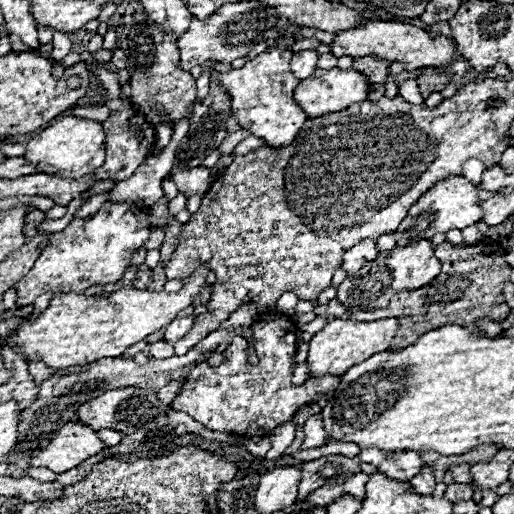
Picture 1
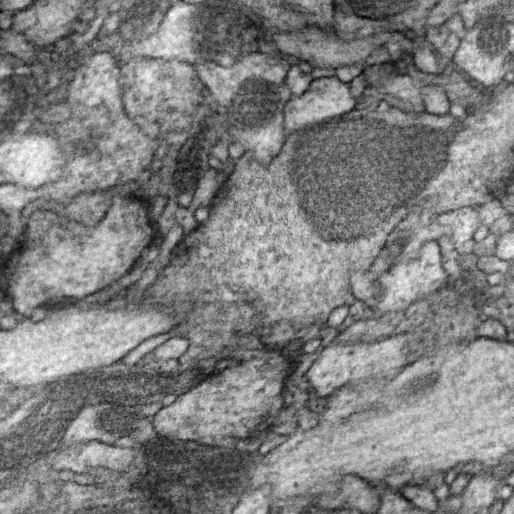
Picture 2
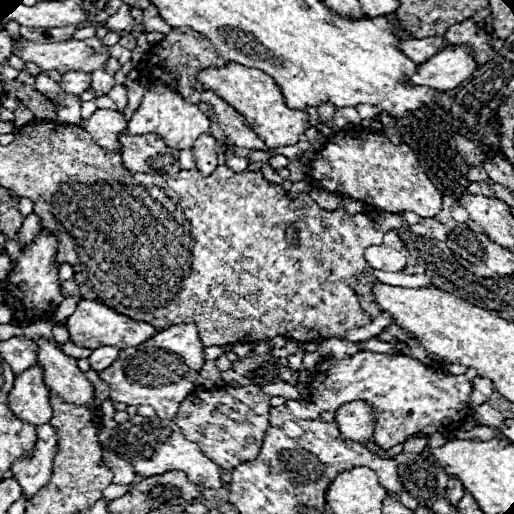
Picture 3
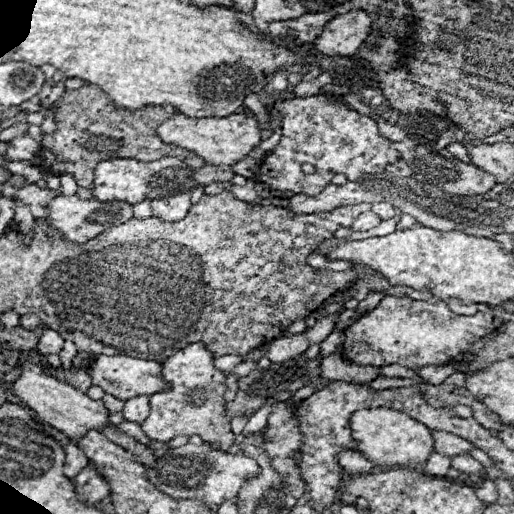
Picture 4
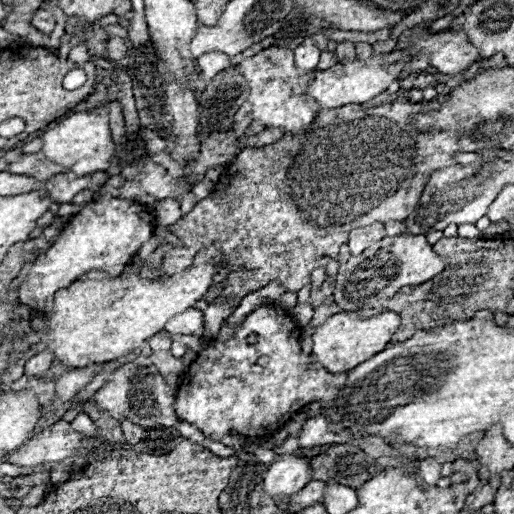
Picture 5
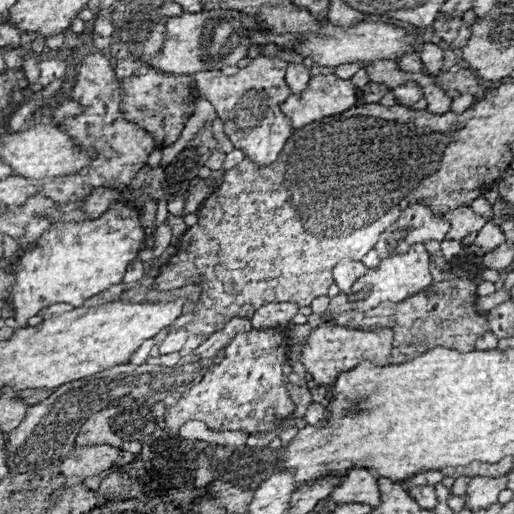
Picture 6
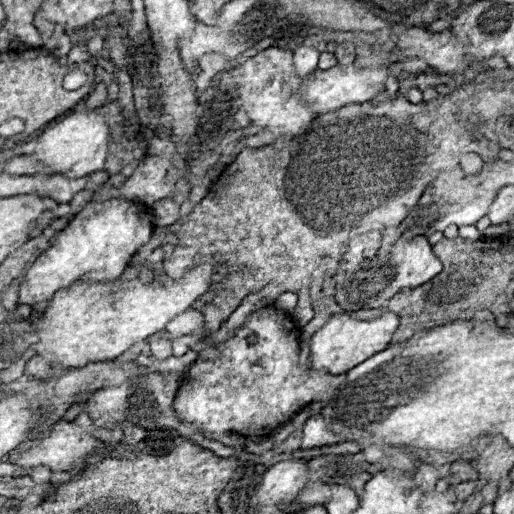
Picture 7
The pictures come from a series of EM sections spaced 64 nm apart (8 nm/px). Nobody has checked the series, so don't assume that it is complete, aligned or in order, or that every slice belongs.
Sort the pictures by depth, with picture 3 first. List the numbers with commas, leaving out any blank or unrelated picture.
3, 2, 6, 4, 1, 7, 5

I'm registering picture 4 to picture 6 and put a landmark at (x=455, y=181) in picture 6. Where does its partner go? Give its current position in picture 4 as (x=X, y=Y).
(x=39, y=239)

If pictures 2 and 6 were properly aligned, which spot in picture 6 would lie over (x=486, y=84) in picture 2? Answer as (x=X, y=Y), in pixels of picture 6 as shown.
(x=493, y=82)

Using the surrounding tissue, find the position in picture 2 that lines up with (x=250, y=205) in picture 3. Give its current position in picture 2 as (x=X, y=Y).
(x=307, y=299)

